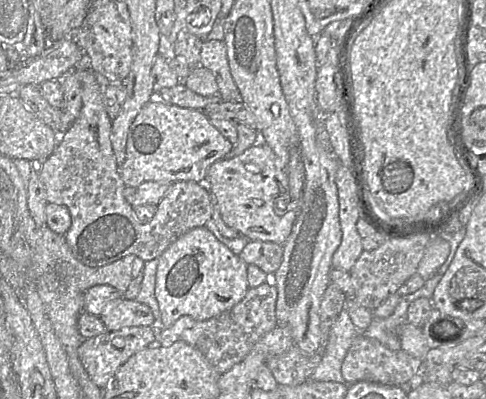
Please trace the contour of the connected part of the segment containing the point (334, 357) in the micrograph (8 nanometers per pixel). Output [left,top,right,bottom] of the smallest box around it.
[309,309,359,383]

